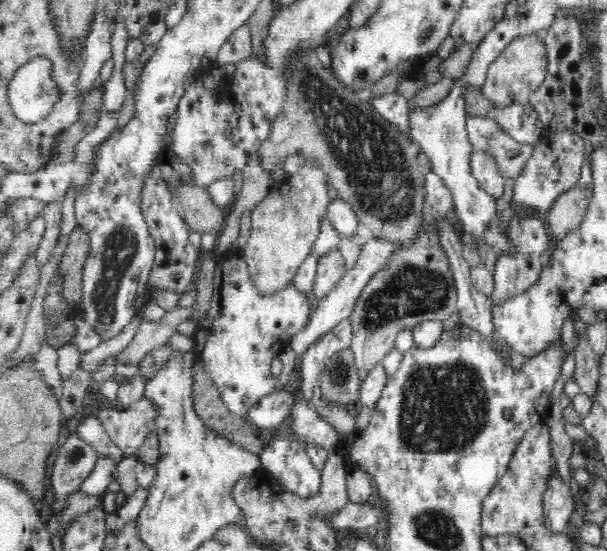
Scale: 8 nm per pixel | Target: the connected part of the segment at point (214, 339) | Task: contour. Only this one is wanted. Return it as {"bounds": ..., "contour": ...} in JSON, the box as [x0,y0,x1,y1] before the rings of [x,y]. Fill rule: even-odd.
{"bounds":[192,248,311,417],"contour":[[[234,248],[219,257],[213,275],[210,307],[192,334],[192,350],[198,355],[198,360],[200,358],[202,361],[204,370],[221,392],[227,407],[237,416],[246,417],[257,400],[277,388],[277,381],[270,373],[270,364],[273,358],[290,345],[291,338],[309,324],[311,310],[306,295],[307,292],[298,289],[294,282],[276,293],[262,293],[254,281],[253,274],[250,273],[242,250]]]}

